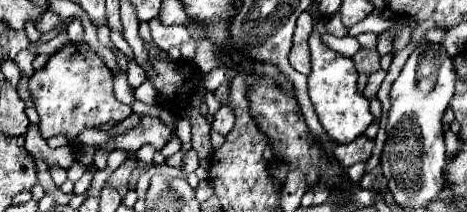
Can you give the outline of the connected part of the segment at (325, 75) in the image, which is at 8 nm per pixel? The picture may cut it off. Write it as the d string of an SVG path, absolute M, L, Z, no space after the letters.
M313 27L309 35L309 49L311 49L311 73L307 79L309 79L309 97L315 107L315 113L333 141L349 143L355 137L363 135L373 121L369 101L361 93L357 93L357 69L349 57L331 51L321 41L317 27Z

